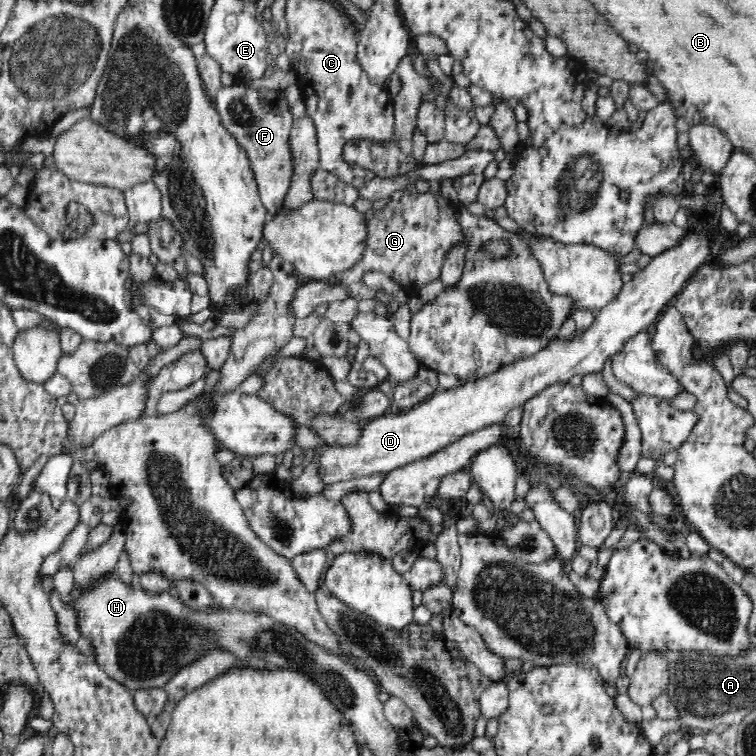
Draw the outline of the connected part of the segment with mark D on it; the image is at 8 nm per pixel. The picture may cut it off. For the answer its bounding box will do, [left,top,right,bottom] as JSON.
[316,221,715,484]

